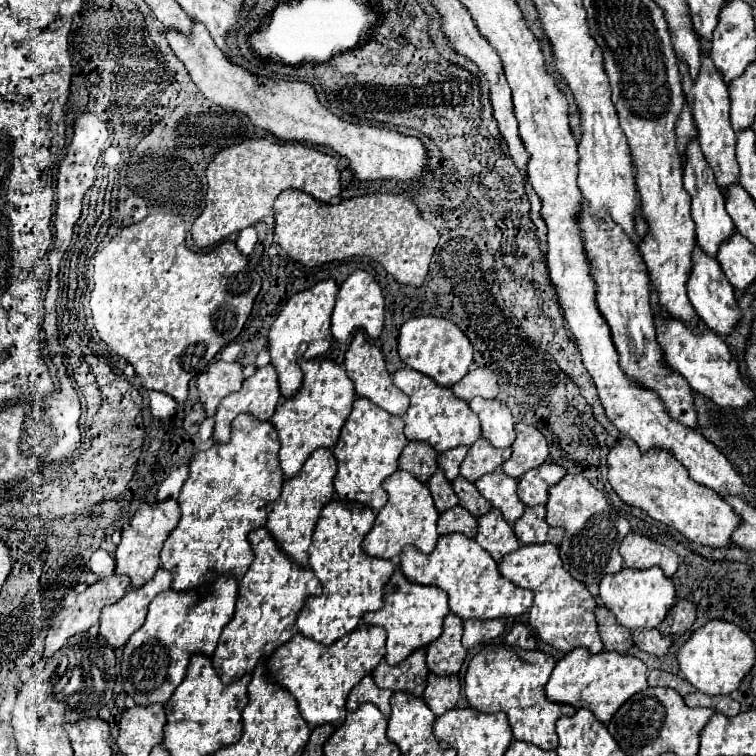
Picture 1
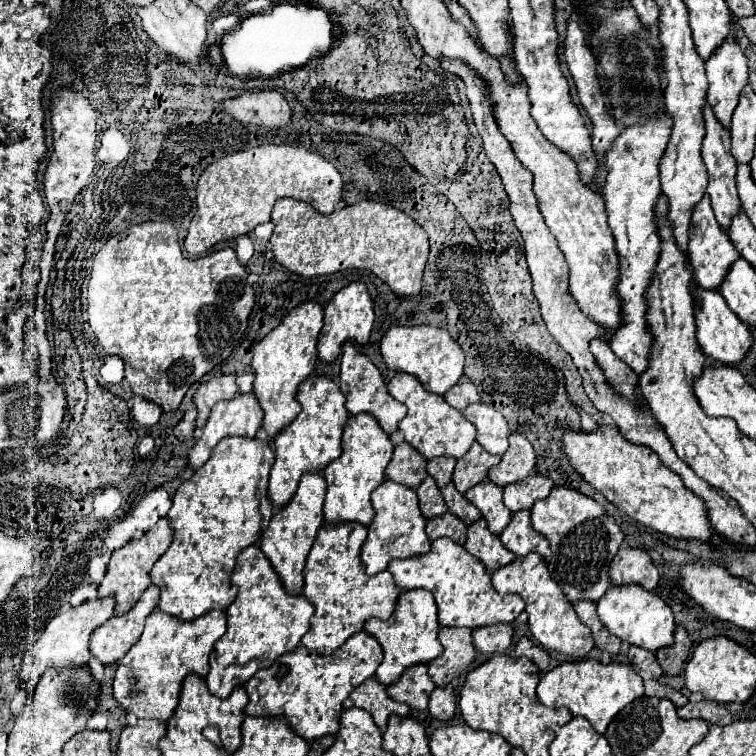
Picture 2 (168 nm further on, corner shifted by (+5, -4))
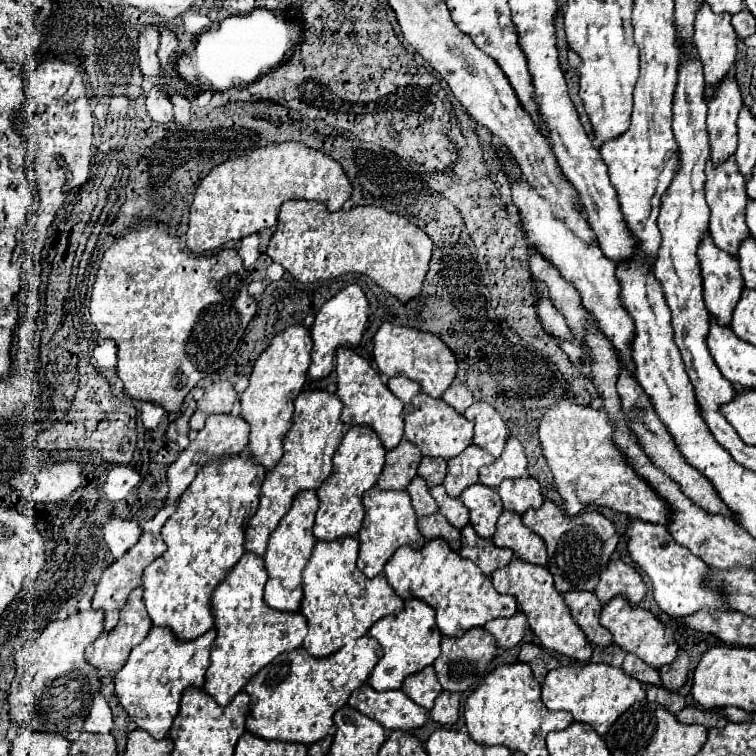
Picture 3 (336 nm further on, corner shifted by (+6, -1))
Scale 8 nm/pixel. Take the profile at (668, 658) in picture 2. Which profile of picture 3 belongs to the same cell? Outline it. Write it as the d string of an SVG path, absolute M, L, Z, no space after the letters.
M680 650L672 664L664 664L658 670L660 670L660 678L662 678L664 688L678 690L686 682L686 676L688 676L688 670L690 670L688 654L684 650Z

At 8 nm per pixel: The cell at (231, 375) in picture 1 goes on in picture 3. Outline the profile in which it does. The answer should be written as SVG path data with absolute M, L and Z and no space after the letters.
M228 380L214 382L204 390L204 396L198 400L198 408L190 418L192 430L202 430L210 414L228 414L236 402L236 390Z

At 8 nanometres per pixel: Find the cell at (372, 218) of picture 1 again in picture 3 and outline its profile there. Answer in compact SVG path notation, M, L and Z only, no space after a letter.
M288 200L280 206L278 226L266 250L272 260L280 262L300 282L318 282L358 272L370 276L400 302L408 302L420 292L428 272L430 252L430 236L398 214L378 206L328 212L322 204L310 200Z

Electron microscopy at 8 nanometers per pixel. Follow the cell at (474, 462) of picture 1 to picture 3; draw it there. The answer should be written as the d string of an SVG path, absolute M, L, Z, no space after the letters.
M470 444L462 454L448 460L448 476L444 480L446 492L458 498L464 488L478 482L478 470L492 462L494 458L486 450Z

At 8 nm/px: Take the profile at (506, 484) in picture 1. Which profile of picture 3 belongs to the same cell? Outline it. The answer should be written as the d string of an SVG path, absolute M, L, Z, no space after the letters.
M472 484L462 494L460 500L470 510L470 524L474 526L476 534L482 538L492 538L496 532L496 520L504 512L500 494L484 484Z

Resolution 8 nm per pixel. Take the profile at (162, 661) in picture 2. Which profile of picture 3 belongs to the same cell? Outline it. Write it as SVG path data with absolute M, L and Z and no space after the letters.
M152 626L146 640L132 648L128 662L116 672L116 696L138 728L146 730L154 738L168 736L172 720L178 714L182 692L190 686L200 688L204 684L206 668L210 666L210 648L216 640L216 630L210 628L206 634L194 640L176 640L174 632L168 628Z

